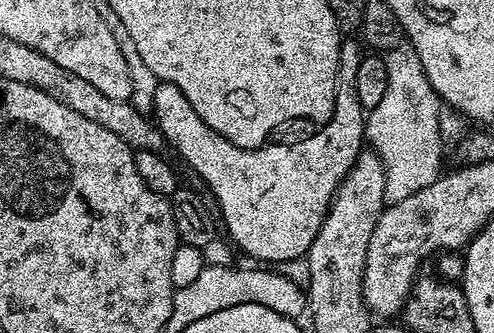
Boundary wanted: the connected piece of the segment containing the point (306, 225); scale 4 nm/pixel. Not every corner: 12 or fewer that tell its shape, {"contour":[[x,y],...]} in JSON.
{"contour":[[363,48],[294,144],[235,146],[179,86],[153,92],[166,145],[217,199],[228,239],[279,266],[308,253],[366,143]]}

